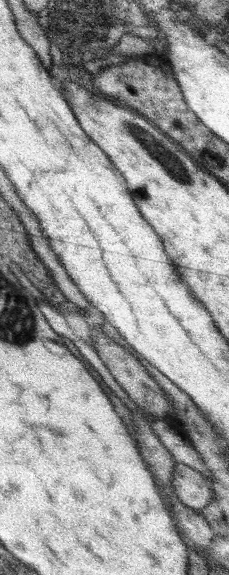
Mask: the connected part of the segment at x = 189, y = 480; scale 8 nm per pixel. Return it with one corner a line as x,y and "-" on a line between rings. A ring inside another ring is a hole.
179,462
174,464
172,475
172,492
179,502
193,509
209,504
212,489
198,470

